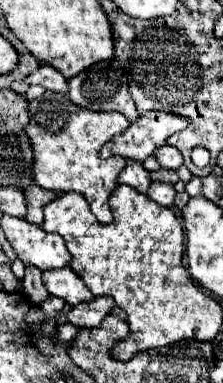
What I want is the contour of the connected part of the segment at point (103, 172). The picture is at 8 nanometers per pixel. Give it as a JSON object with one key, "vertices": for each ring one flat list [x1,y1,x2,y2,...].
{"vertices":[[45,91,41,99,29,103,29,125,27,135,31,139,33,149,33,179,39,187,51,189,57,193,77,191,81,193,91,213,99,219,99,223,107,225,113,221,113,213,109,209,109,195,117,187,117,177,127,163,125,159,111,157,99,159,99,149,103,143,111,141,115,135,123,133,131,123,119,113,99,113,73,105,67,95]]}

